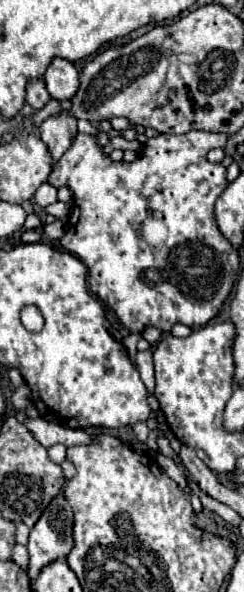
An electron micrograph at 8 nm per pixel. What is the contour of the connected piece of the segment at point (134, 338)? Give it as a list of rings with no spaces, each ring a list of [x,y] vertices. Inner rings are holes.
[[[133,333],[133,335],[129,335],[127,339],[123,339],[123,345],[125,345],[127,353],[129,353],[129,359],[131,359],[133,367],[137,367],[137,361],[135,361],[135,355],[137,355],[137,351],[135,351],[135,343],[137,343],[139,339],[141,339],[139,333]]]

